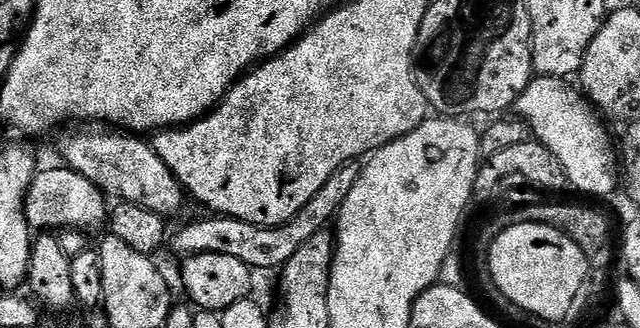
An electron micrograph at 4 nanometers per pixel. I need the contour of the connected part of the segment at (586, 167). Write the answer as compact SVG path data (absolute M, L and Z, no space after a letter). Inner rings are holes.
M547 75L531 78L529 85L524 89L524 93L520 93L520 97L518 98L516 104L517 118L521 119L523 123L528 124L528 126L530 126L531 136L533 136L537 142L543 143L552 153L552 157L556 157L556 161L560 161L560 165L564 165L566 181L571 188L574 186L576 190L583 191L586 195L610 195L614 191L614 186L616 186L617 183L619 186L620 183L620 163L616 158L616 147L612 142L611 132L608 130L607 124L600 118L599 112L588 102L587 96L583 94L577 86L574 86L575 88L569 87L568 84L569 82L567 82L566 79L553 79Z

